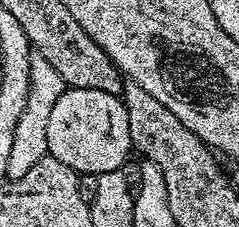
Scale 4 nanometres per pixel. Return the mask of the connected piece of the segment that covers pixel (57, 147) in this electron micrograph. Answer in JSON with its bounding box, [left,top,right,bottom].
[47,87,132,176]

